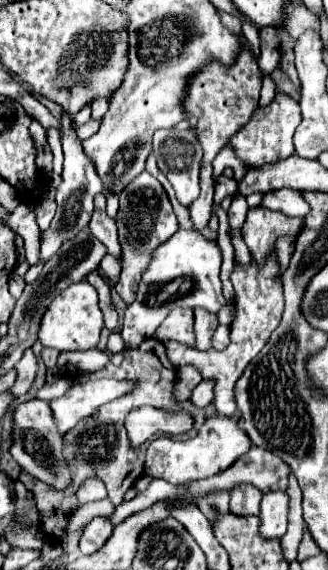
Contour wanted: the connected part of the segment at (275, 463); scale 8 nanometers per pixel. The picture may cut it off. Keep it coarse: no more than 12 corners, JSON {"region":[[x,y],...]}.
{"region":[[252,447],[224,473],[190,483],[190,493],[230,491],[250,483],[262,493],[284,491],[290,467]]}

